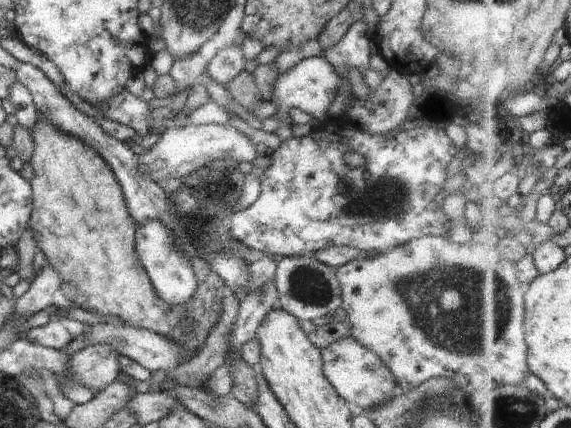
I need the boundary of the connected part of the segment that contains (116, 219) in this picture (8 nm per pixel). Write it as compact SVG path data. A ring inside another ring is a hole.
M38 114L38 120L30 132L34 151L30 164L34 176L30 181L33 192L33 210L29 227L37 244L37 250L42 251L60 278L62 278L62 294L69 304L82 306L83 310L94 312L94 314L110 314L118 316L123 326L133 328L146 328L152 330L168 340L174 340L184 350L194 352L196 348L202 348L212 330L212 326L218 324L224 306L222 300L227 293L226 284L216 272L202 260L197 258L192 261L195 278L198 280L198 290L194 298L190 298L182 306L168 306L152 288L152 284L144 271L138 252L136 252L136 226L128 211L122 188L115 178L114 172L108 166L108 162L86 142L82 142L76 136L64 134L62 130L54 128L46 114ZM184 318L192 318L196 326L192 328L192 336L188 336L182 330L180 322Z

